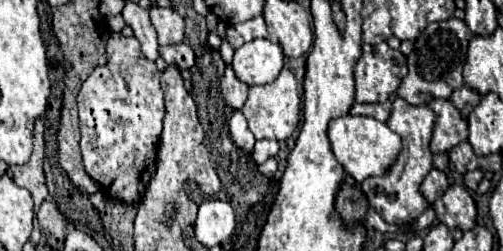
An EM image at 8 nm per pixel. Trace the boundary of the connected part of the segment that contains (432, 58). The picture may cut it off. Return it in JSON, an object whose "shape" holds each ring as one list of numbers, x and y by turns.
{"shape":[[449,18,443,22,429,24,423,34,415,40,413,52,407,56,409,74,403,78,397,96,405,98,413,106,425,106,433,98,447,100,457,88,463,88,463,64,467,58,467,46,471,42,471,30,465,20]]}

